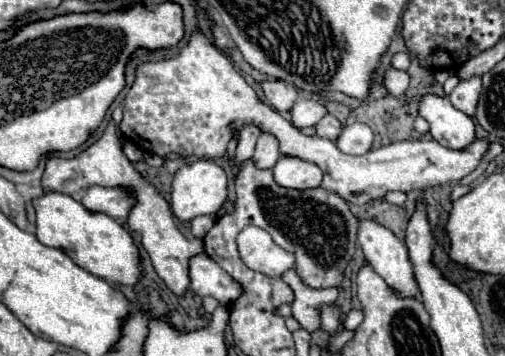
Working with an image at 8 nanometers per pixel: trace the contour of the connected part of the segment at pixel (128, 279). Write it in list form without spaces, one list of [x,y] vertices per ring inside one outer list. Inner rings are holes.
[[[45,192],[33,198],[33,208],[37,212],[37,238],[41,244],[63,250],[77,266],[87,272],[107,280],[109,284],[133,286],[139,276],[139,252],[131,240],[131,234],[103,212],[91,212],[81,202],[73,200],[69,194]]]

